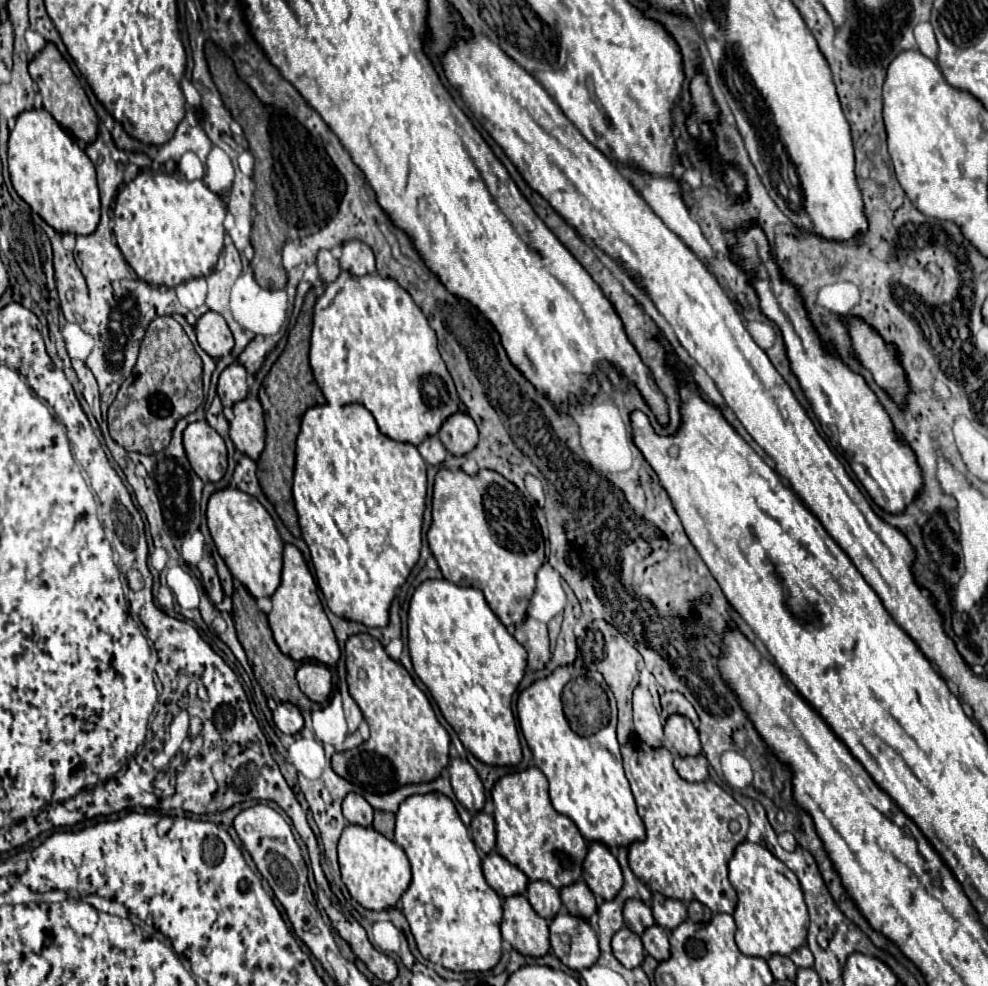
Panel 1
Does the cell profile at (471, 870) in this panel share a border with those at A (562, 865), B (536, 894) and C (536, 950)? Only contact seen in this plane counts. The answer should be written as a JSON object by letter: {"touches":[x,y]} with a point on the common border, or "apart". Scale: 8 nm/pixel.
{"A":"apart","B":"apart","C":{"touches":[501,921]}}

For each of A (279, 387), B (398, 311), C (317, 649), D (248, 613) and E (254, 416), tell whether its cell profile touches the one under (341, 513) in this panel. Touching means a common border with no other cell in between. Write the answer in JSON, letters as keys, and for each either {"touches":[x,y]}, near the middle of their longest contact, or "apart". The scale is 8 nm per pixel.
{"A":{"touches":[299,429]},"B":{"touches":[375,420]},"C":{"touches":[315,581]},"D":"apart","E":"apart"}

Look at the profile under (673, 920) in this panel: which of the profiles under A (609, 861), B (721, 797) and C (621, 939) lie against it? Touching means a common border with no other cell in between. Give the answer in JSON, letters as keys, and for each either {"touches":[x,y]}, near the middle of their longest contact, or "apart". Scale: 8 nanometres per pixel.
{"A":"apart","B":{"touches":[670,897]},"C":"apart"}

